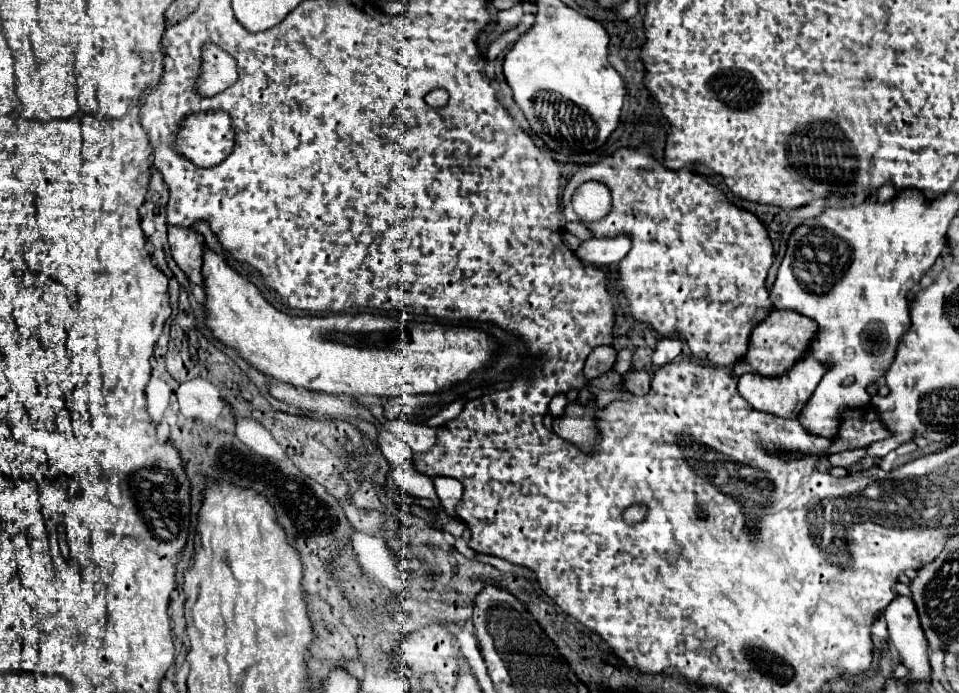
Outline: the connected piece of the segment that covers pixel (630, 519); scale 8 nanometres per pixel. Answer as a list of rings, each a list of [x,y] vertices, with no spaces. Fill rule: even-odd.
[[[632,505],[632,507],[628,507],[624,511],[624,521],[628,525],[636,525],[636,523],[640,523],[644,519],[644,515],[646,515],[646,509],[642,505]]]

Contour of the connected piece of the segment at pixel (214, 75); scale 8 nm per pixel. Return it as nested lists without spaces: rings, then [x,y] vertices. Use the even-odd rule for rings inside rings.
[[[206,45],[202,51],[204,63],[198,79],[198,91],[204,97],[212,97],[228,89],[236,81],[236,61],[216,45]]]

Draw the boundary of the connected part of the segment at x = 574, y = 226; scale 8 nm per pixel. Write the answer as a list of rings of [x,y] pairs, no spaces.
[[[566,223],[566,231],[576,235],[580,241],[586,241],[586,239],[592,239],[592,231],[584,225],[584,223]]]

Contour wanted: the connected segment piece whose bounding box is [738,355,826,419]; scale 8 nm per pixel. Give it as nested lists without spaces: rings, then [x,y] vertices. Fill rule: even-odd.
[[[806,355],[782,377],[768,379],[762,375],[742,375],[738,379],[738,391],[756,411],[764,411],[764,413],[772,413],[776,417],[790,419],[790,417],[798,417],[798,413],[802,411],[806,401],[812,397],[812,393],[814,393],[814,389],[820,383],[824,373],[826,373],[826,365],[822,361],[816,361],[814,357]]]

